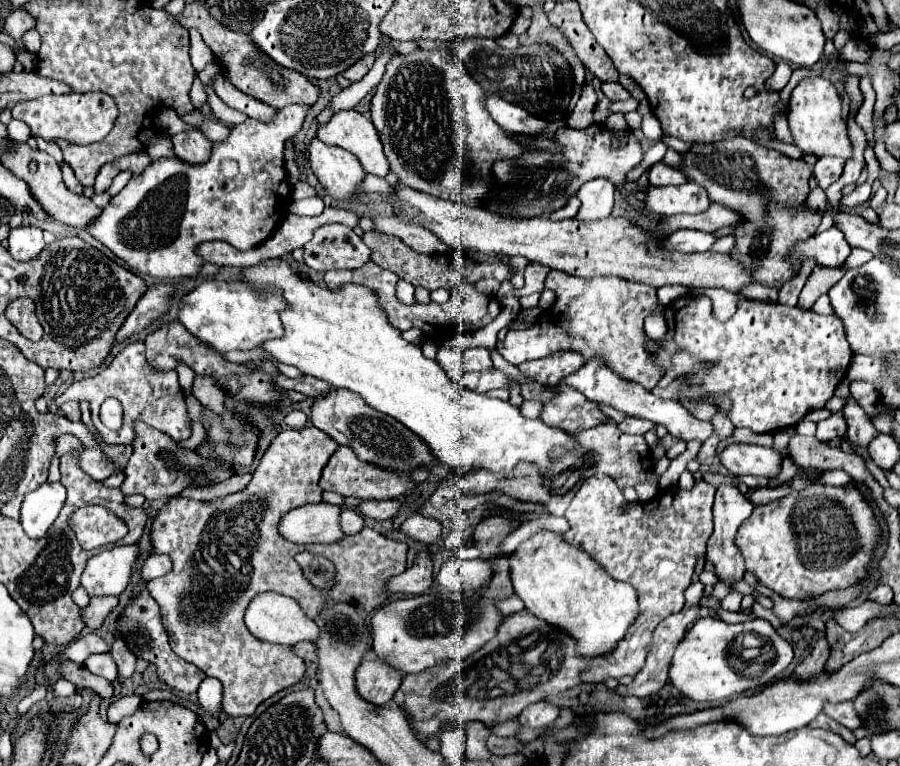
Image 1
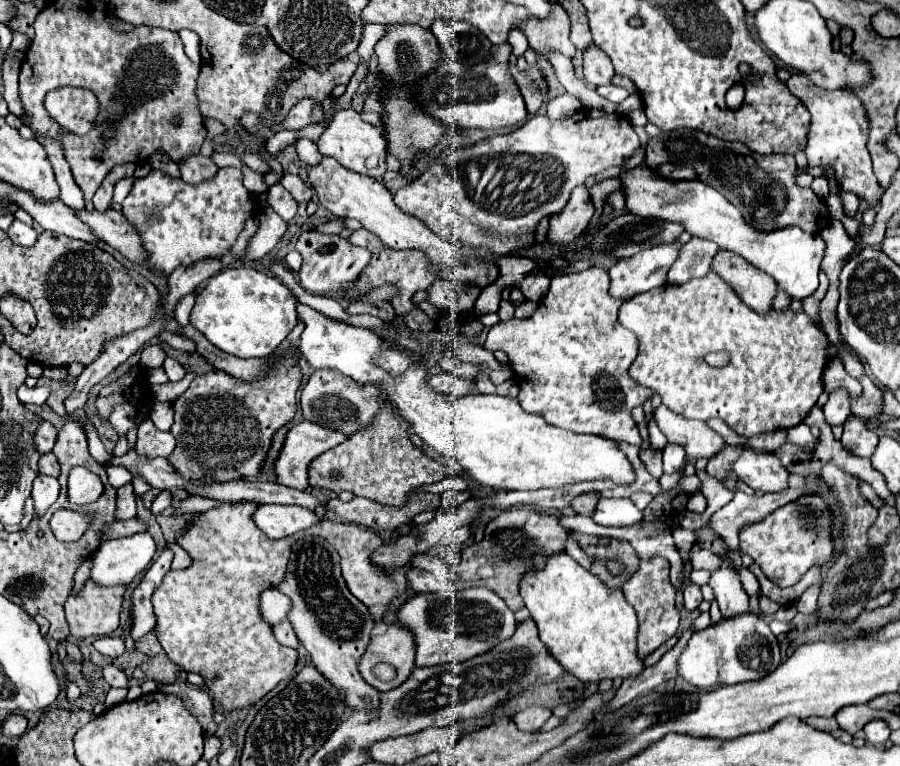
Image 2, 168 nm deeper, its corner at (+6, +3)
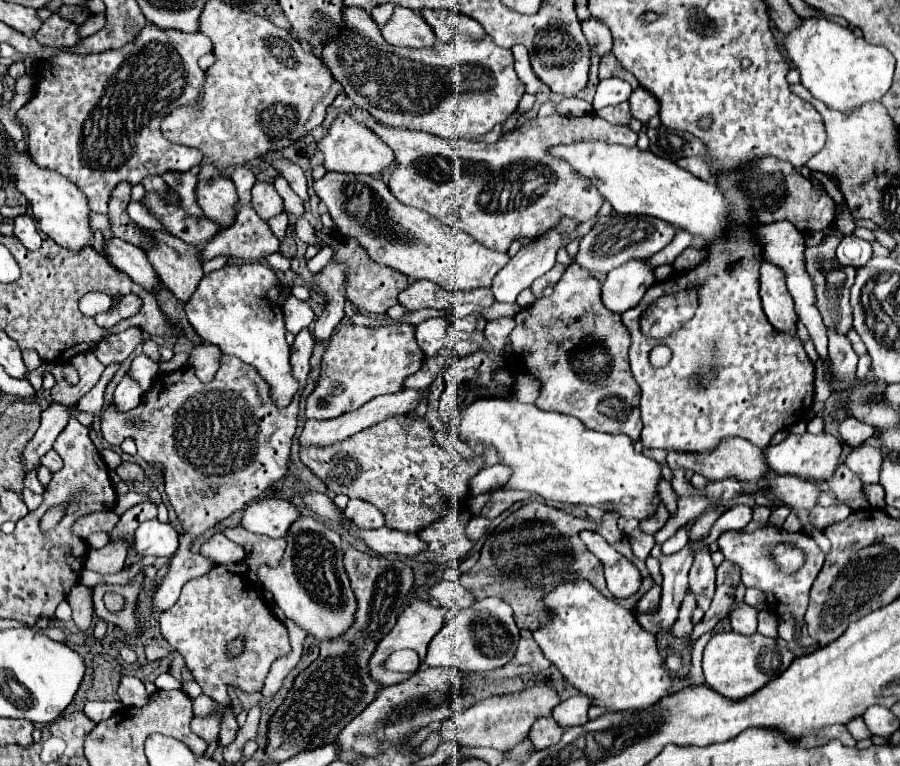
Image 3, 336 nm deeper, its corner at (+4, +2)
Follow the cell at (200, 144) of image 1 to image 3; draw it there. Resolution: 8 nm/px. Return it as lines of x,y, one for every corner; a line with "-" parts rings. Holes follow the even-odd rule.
217,176
211,180
199,180
195,188
199,206
203,208
205,216
223,224
223,228
235,222
235,202
237,192
233,182
227,176

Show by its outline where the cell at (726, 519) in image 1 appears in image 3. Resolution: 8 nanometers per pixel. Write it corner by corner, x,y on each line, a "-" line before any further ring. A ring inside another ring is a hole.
733,602
727,620
739,634
751,634
757,630
757,610
745,602

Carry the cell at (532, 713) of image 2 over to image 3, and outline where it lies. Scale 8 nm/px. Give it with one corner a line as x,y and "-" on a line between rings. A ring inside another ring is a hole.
539,718
531,726
529,738
531,738
535,750
541,750
541,748
549,748
555,742
559,742
561,734
563,734
563,728
559,724
555,724
553,718

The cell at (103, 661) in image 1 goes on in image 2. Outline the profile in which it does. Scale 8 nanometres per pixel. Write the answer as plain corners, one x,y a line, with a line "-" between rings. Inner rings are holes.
105,665
103,667
103,677
111,687
123,687
129,689
129,677
125,675
125,671
117,669
115,665

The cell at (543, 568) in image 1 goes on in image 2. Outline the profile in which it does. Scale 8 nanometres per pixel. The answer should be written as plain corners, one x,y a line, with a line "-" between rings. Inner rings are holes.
567,553
547,559
545,569
531,571
521,581
521,597
539,629
539,639
547,651
561,663
561,667
577,677
581,683
599,683
603,679
637,677
645,665
637,655
637,615
621,591
609,591
595,575
583,569

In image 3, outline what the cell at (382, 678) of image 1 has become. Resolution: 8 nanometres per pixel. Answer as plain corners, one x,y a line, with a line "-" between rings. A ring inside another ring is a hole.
415,600
411,602
411,606
405,608
405,612
399,616
395,628
377,644
377,650
373,652
371,660
369,660
369,674
371,678
375,678
381,686
393,686
393,684
399,684
403,680
407,680
411,674
403,674
403,672
389,672
385,670
385,660
397,652
397,650
403,650
403,648
411,648
419,654
419,660
421,660
421,666
423,666
423,658
425,658
425,652
427,652
427,644
431,642
431,638
441,630
443,622
445,622
445,614
447,610
445,608
433,608
429,606
429,602
421,602
421,600

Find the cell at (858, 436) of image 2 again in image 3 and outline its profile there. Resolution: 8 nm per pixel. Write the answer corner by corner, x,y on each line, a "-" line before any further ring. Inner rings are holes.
861,444
847,454
845,464
863,480
863,484
873,484
873,482
879,482
881,460
883,460
883,454
879,448

